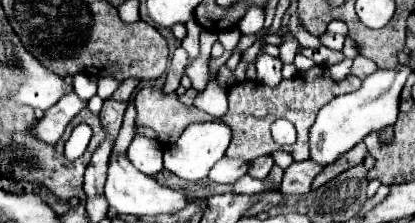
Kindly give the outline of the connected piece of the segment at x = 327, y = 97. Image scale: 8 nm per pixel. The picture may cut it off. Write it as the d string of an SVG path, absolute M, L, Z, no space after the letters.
M314 66L312 70L300 72L290 80L282 80L276 88L268 88L260 82L250 82L250 80L244 80L244 82L232 86L228 90L230 108L228 108L226 116L222 118L222 122L226 126L230 126L230 130L232 130L230 156L232 158L240 156L246 162L252 162L258 156L272 154L274 150L278 150L278 144L270 136L270 124L278 118L286 118L298 130L298 140L292 146L286 146L286 150L294 156L294 160L308 160L310 158L308 132L310 132L310 126L314 124L314 116L318 114L318 110L324 104L328 104L330 100L334 100L336 96L360 88L360 84L362 84L362 80L356 76L346 76L346 80L342 80L342 82L332 82L326 68Z

